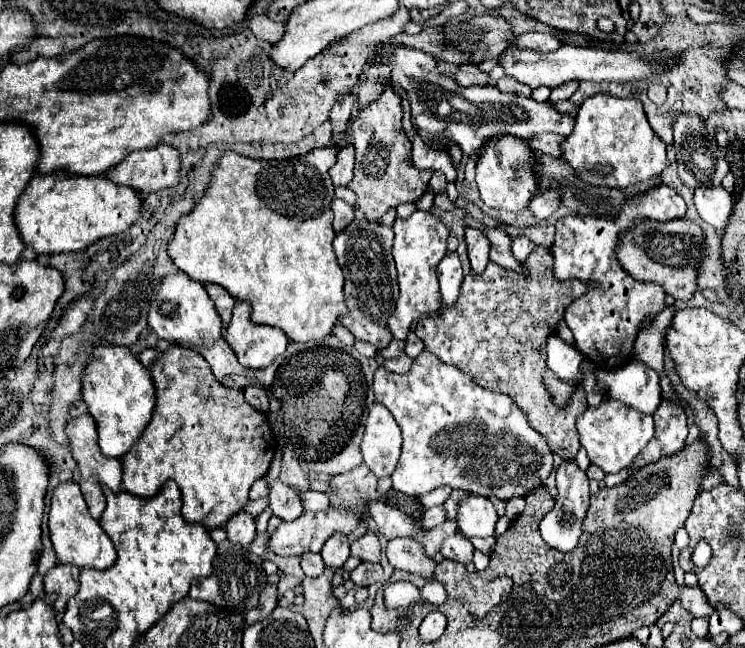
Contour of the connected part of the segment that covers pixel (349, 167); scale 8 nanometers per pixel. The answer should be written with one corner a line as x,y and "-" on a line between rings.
349,142
345,148
339,150
337,162
331,168
331,172
329,172
335,186
349,186
351,176
353,176
353,162
355,162
355,148

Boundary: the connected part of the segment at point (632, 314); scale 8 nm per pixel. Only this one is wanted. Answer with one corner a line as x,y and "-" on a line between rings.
663,184
645,194
641,200
625,204
625,210
617,220
581,214
557,220
555,242
551,246
553,276
561,282
577,278
595,284
595,288
577,298
565,310
565,322
575,336
575,348
599,368
615,368
627,362
631,358
631,348
643,318
655,316
665,308
665,292
659,284
637,282
619,264
615,248
621,232
627,232
627,228
633,228
639,220
665,222
675,218
685,218
685,200
673,188

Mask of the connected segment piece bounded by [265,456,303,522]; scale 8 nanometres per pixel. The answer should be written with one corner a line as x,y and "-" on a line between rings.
275,456
271,468
265,476
269,490
271,490
269,492
269,508
273,510
273,514
277,518
291,522
301,516
303,506
301,506
301,498
297,496
297,492
279,480
279,468
281,468
281,460
279,460
279,456

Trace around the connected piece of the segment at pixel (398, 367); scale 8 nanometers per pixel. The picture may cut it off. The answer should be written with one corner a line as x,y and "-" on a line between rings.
401,354
399,358
393,358
393,360
385,360
385,368
391,372
397,372
397,374
409,372
411,364
413,364
413,358
409,358
407,354

